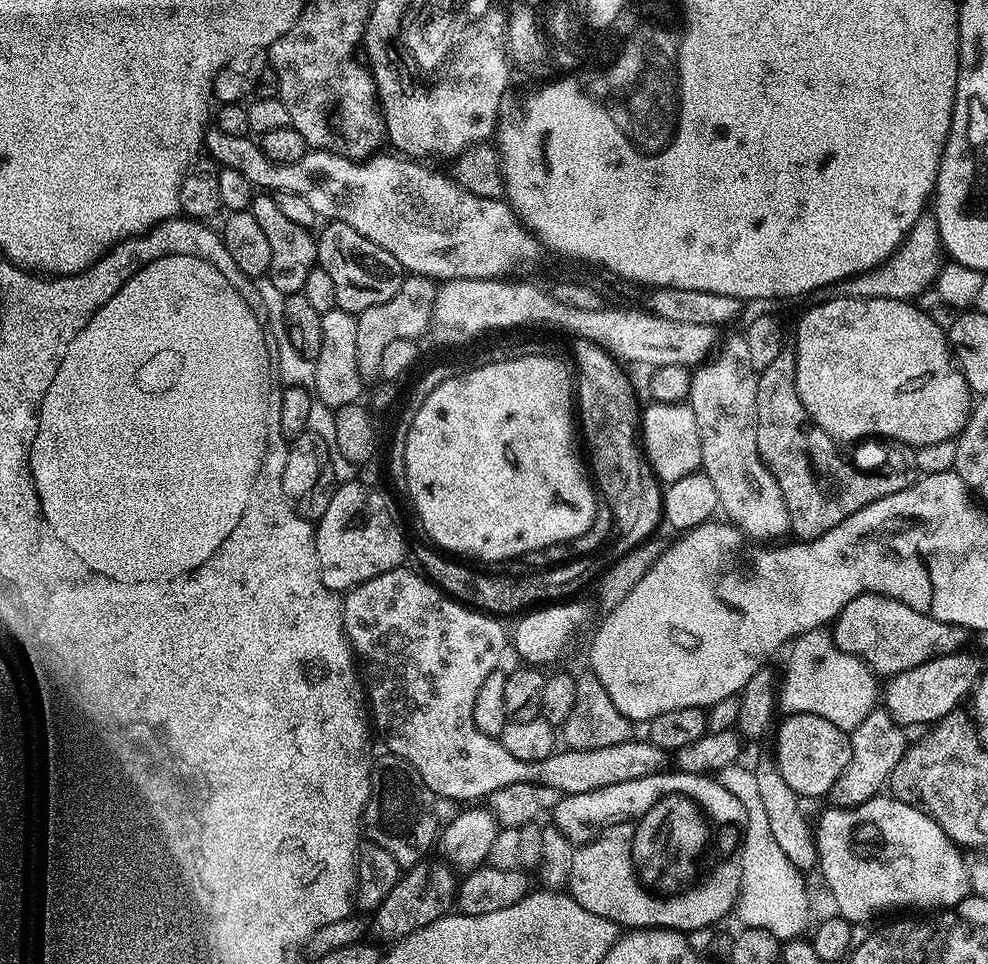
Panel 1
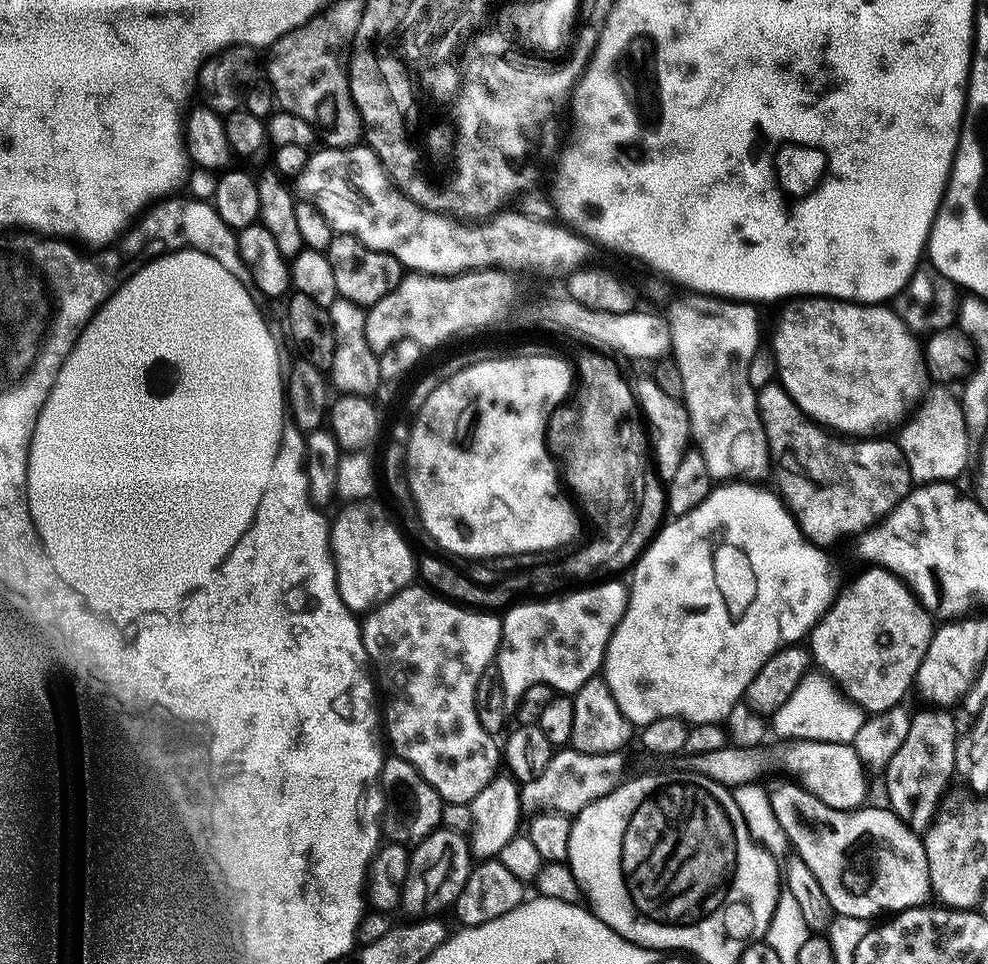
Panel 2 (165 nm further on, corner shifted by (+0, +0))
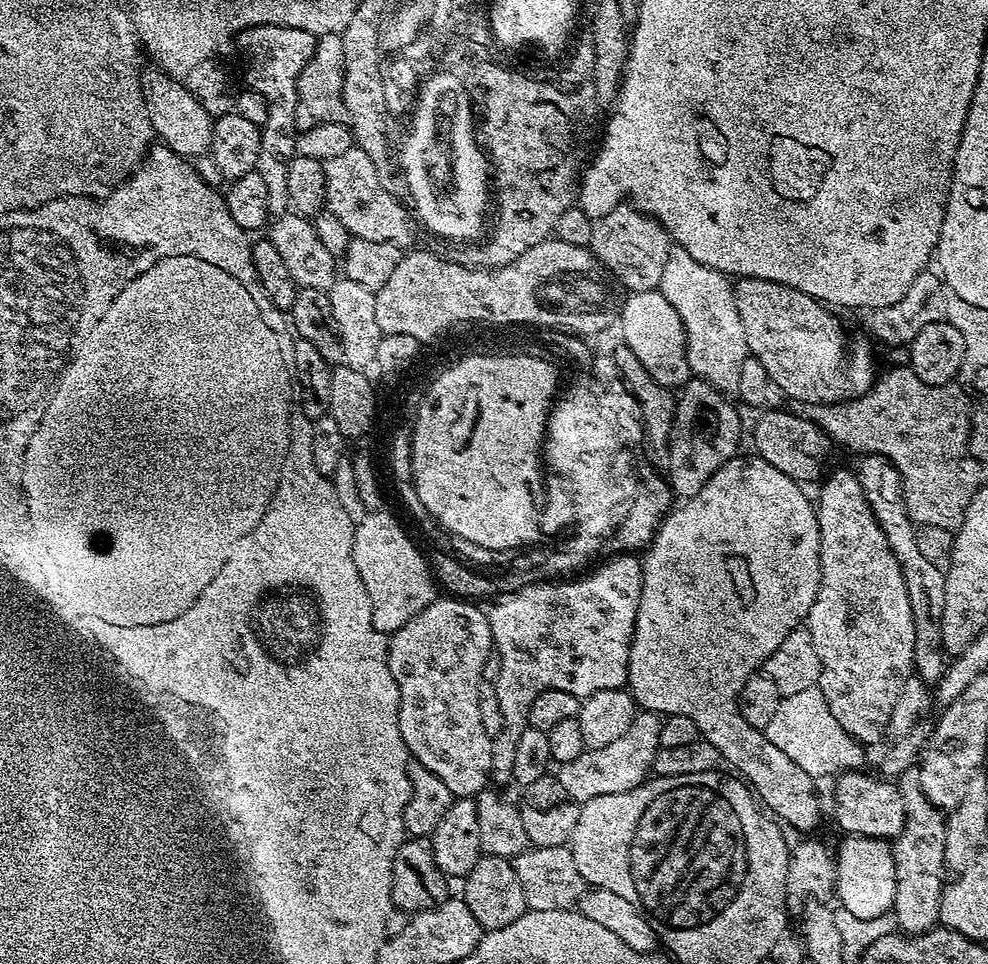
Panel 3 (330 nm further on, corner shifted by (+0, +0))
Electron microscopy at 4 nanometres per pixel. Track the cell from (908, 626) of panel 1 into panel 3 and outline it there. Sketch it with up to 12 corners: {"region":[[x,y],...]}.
{"region":[[853,471],[814,504],[806,627],[838,726],[885,739],[913,675],[900,564]]}

